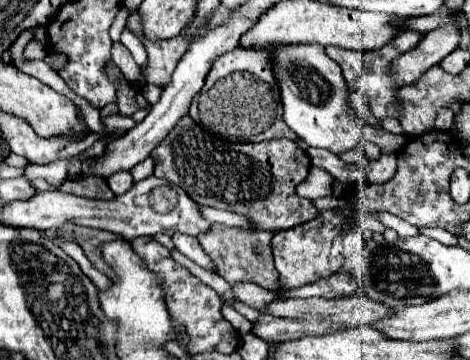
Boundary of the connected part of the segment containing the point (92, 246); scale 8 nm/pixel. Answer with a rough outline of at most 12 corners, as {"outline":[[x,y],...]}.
{"outline":[[75,228],[75,242],[97,270],[111,276],[99,244],[119,236],[97,228]]}

